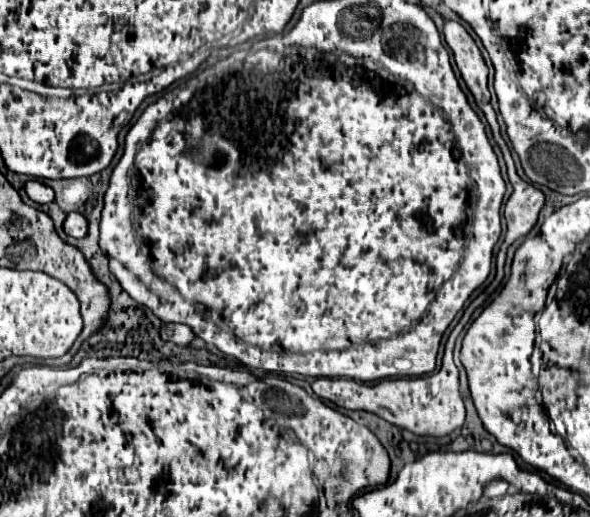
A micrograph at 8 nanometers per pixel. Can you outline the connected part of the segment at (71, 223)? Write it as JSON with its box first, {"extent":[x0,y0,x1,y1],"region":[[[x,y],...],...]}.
{"extent":[63,213,87,239],"region":[[[69,213],[63,223],[63,231],[71,237],[81,239],[87,235],[87,219],[81,213]]]}

